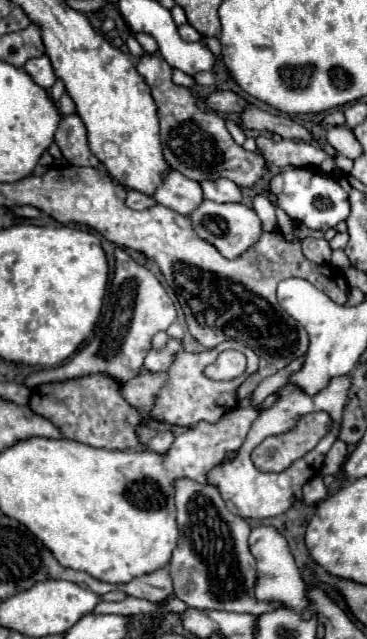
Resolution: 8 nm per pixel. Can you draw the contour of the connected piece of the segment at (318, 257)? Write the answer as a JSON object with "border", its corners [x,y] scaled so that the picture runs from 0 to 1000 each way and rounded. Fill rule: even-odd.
{"border":[[[828,372],[823,385],[828,385],[828,401],[839,407],[850,407],[861,413],[894,413],[899,410],[905,391],[899,391],[899,385],[894,385],[894,379],[883,372],[872,372],[872,376],[861,376],[861,372]]]}

